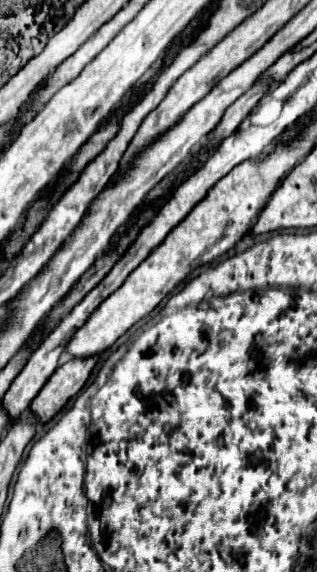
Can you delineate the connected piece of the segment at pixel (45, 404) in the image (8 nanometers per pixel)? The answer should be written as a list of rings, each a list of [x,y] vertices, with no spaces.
[[[99,356],[75,358],[55,370],[29,406],[31,414],[35,414],[35,424],[49,422],[67,404],[67,400],[83,388],[97,360]]]

